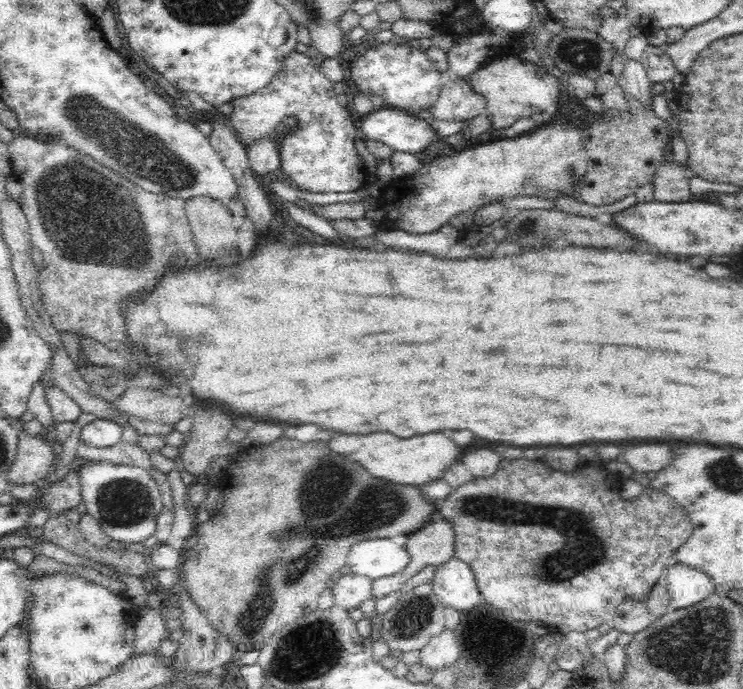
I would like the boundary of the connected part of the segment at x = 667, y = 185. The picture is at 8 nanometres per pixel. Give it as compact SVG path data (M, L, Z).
M664 162L656 169L652 180L654 200L658 202L688 202L692 198L688 170L679 163Z

